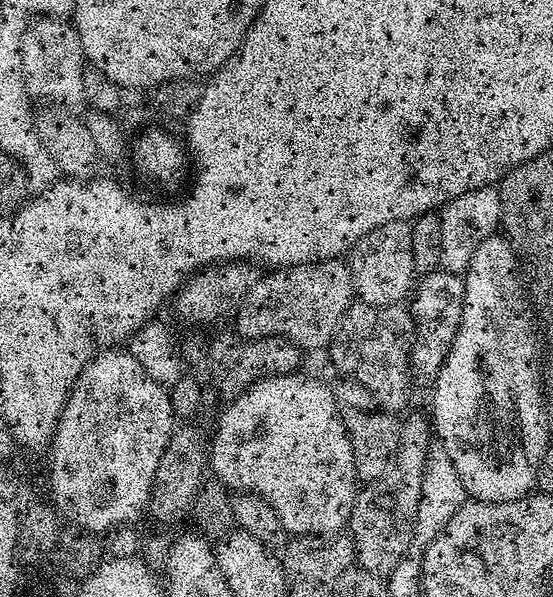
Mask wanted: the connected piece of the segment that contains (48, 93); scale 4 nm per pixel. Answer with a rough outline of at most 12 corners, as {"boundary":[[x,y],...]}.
{"boundary":[[34,18],[22,41],[34,100],[78,106],[88,61],[69,19]]}

